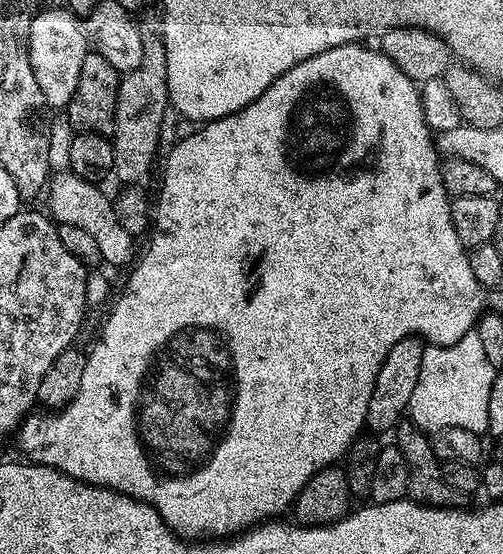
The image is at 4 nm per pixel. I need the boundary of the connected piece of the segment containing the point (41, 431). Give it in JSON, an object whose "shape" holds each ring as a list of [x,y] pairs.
{"shape":[[[357,43],[357,44],[341,44],[341,45],[340,45],[340,46],[336,46],[336,47],[335,47],[335,48],[333,48],[333,49],[332,49],[332,50],[324,50],[324,54],[323,54],[323,55],[322,55],[322,56],[321,56],[321,57],[320,57],[320,64],[322,64],[322,68],[323,68],[323,72],[322,72],[322,76],[310,76],[310,67],[312,67],[312,64],[311,64],[311,61],[309,61],[309,60],[305,60],[305,61],[304,61],[304,62],[300,62],[300,63],[299,63],[299,64],[297,64],[297,65],[296,65],[296,66],[292,66],[292,70],[288,70],[288,71],[287,71],[287,72],[285,72],[285,73],[284,73],[284,74],[280,74],[280,78],[276,78],[276,82],[272,82],[272,86],[268,86],[268,90],[264,90],[264,94],[260,94],[260,98],[259,98],[259,99],[258,99],[258,100],[254,100],[254,101],[252,101],[252,102],[251,102],[251,103],[250,103],[250,104],[249,104],[249,105],[248,105],[248,106],[244,106],[244,107],[243,107],[243,108],[241,108],[241,109],[239,109],[239,111],[238,111],[238,112],[233,112],[233,114],[232,114],[232,115],[230,115],[230,116],[224,116],[224,117],[222,117],[222,118],[220,118],[220,119],[219,119],[219,120],[208,120],[208,121],[205,121],[205,123],[203,123],[203,124],[202,124],[202,125],[201,125],[201,127],[199,127],[199,128],[202,128],[202,129],[200,129],[200,130],[199,130],[199,132],[194,132],[194,133],[192,133],[192,134],[191,134],[191,136],[186,136],[186,137],[184,137],[184,138],[183,138],[183,140],[182,140],[182,141],[180,141],[180,142],[179,142],[179,144],[178,144],[178,145],[176,145],[176,146],[175,146],[175,148],[174,148],[174,149],[172,149],[172,150],[171,150],[171,152],[170,152],[170,153],[168,153],[168,154],[167,154],[167,156],[166,156],[166,169],[164,169],[164,170],[163,170],[163,172],[162,172],[162,189],[160,189],[160,190],[159,190],[159,192],[158,192],[158,196],[157,196],[157,192],[156,192],[156,207],[155,207],[155,208],[154,208],[154,209],[153,209],[153,212],[152,212],[152,231],[151,231],[151,232],[150,232],[150,233],[149,233],[149,236],[150,236],[150,235],[151,235],[151,236],[150,236],[150,249],[148,249],[148,250],[147,250],[147,252],[146,252],[146,253],[144,253],[144,254],[143,254],[143,256],[142,256],[142,261],[140,261],[140,262],[139,262],[139,264],[138,264],[138,265],[136,265],[136,264],[137,264],[137,263],[135,263],[135,264],[134,264],[134,265],[133,265],[133,267],[131,267],[131,268],[130,268],[130,269],[129,269],[129,271],[130,271],[130,270],[131,270],[131,272],[130,272],[130,277],[128,277],[128,278],[127,278],[127,280],[126,280],[126,289],[124,289],[124,290],[123,290],[123,292],[122,292],[122,293],[120,293],[120,294],[119,294],[119,296],[118,296],[118,301],[116,301],[116,302],[115,302],[115,304],[114,304],[114,309],[112,309],[112,310],[111,310],[111,312],[110,312],[110,313],[108,313],[108,314],[107,314],[107,316],[106,316],[106,321],[104,321],[104,322],[103,322],[103,324],[102,324],[102,333],[100,333],[100,334],[99,334],[99,336],[98,336],[98,341],[96,341],[96,342],[95,342],[95,344],[94,344],[94,349],[92,349],[92,350],[91,350],[91,349],[89,349],[89,352],[88,352],[88,355],[87,355],[87,357],[86,357],[86,365],[85,365],[85,366],[84,366],[84,378],[80,378],[80,390],[79,390],[79,391],[78,391],[78,393],[77,393],[77,394],[76,394],[76,398],[75,398],[75,399],[74,399],[74,400],[73,400],[73,402],[71,402],[71,404],[68,404],[68,405],[65,405],[65,407],[63,407],[63,408],[62,408],[62,409],[61,409],[61,411],[59,411],[59,412],[58,412],[58,413],[57,413],[57,414],[46,414],[46,415],[50,415],[50,416],[37,416],[37,414],[34,414],[34,415],[31,415],[31,416],[30,416],[30,417],[29,417],[29,418],[26,418],[26,419],[23,419],[23,421],[22,421],[22,423],[21,423],[21,425],[20,425],[20,427],[19,427],[19,429],[18,429],[18,431],[17,431],[17,433],[16,433],[16,441],[17,441],[17,440],[18,440],[18,444],[19,444],[19,446],[20,446],[20,447],[22,447],[22,448],[23,448],[23,450],[24,450],[24,451],[26,451],[26,452],[34,452],[34,456],[32,456],[32,460],[33,460],[33,463],[35,463],[35,464],[48,464],[48,465],[50,465],[50,467],[51,467],[51,468],[57,468],[57,469],[58,469],[58,471],[60,471],[60,472],[63,472],[63,473],[64,473],[64,474],[68,474],[68,475],[69,475],[69,476],[71,476],[71,477],[72,477],[72,479],[74,479],[74,480],[83,480],[83,481],[84,481],[84,483],[86,483],[86,484],[96,484],[96,485],[98,485],[98,487],[100,487],[100,488],[110,488],[110,489],[112,489],[112,491],[114,491],[114,492],[123,492],[123,494],[124,494],[124,495],[126,495],[126,496],[131,496],[131,498],[133,498],[133,499],[134,499],[134,500],[143,500],[143,502],[145,502],[145,504],[150,504],[150,505],[152,505],[152,506],[153,506],[153,507],[154,507],[154,509],[156,509],[156,510],[157,510],[157,511],[158,511],[158,513],[159,513],[159,514],[160,514],[160,518],[161,518],[161,519],[162,519],[162,520],[163,520],[163,521],[164,521],[164,523],[166,523],[166,524],[167,524],[167,525],[168,525],[168,526],[169,526],[169,527],[170,527],[170,528],[173,528],[173,529],[174,529],[174,531],[175,531],[175,532],[177,532],[177,533],[179,533],[179,534],[181,534],[181,535],[182,535],[182,536],[183,536],[183,537],[186,537],[186,538],[230,538],[230,537],[233,537],[233,536],[234,536],[234,535],[235,535],[235,534],[238,534],[238,533],[241,533],[241,532],[242,532],[242,531],[243,531],[243,530],[245,530],[245,529],[248,529],[248,528],[252,528],[252,527],[255,527],[255,526],[257,526],[257,525],[259,525],[259,524],[261,524],[261,523],[263,523],[263,522],[266,522],[266,521],[269,521],[269,520],[270,520],[270,519],[271,519],[271,518],[274,518],[274,517],[277,517],[277,516],[274,516],[274,515],[276,515],[276,514],[277,514],[277,512],[282,512],[282,511],[284,511],[284,510],[285,510],[285,508],[286,508],[286,511],[287,511],[287,509],[289,509],[289,508],[290,508],[290,507],[291,507],[291,505],[293,505],[293,502],[294,502],[294,498],[295,498],[295,496],[297,496],[297,495],[298,495],[298,491],[299,491],[299,490],[300,490],[300,489],[301,489],[301,488],[302,488],[302,487],[304,487],[304,485],[305,485],[305,484],[307,484],[307,483],[308,483],[308,481],[309,481],[309,480],[311,480],[311,479],[312,479],[312,477],[313,477],[313,476],[314,476],[314,475],[316,475],[316,473],[317,473],[317,472],[318,472],[318,471],[319,471],[319,470],[321,470],[321,469],[322,469],[322,468],[328,468],[328,467],[331,467],[331,466],[334,466],[334,465],[337,465],[337,464],[338,464],[338,463],[339,463],[339,461],[341,461],[341,460],[342,460],[342,459],[343,459],[343,457],[345,457],[345,455],[346,455],[346,453],[347,453],[347,452],[349,452],[349,451],[350,451],[350,446],[351,446],[351,444],[353,444],[353,443],[354,443],[354,441],[355,441],[355,440],[357,440],[357,439],[359,439],[359,436],[360,436],[360,433],[361,433],[361,432],[358,432],[358,431],[360,431],[360,430],[361,430],[361,431],[363,431],[363,429],[365,429],[365,428],[366,428],[366,415],[367,415],[367,414],[368,414],[368,398],[372,398],[372,386],[376,386],[376,374],[380,374],[380,366],[381,366],[381,365],[382,365],[382,363],[383,363],[383,362],[384,362],[384,358],[388,358],[388,350],[392,350],[392,346],[396,346],[396,342],[400,342],[400,338],[408,338],[408,337],[409,337],[409,336],[417,336],[417,337],[419,337],[419,338],[421,338],[421,339],[422,339],[422,340],[423,340],[423,341],[426,341],[426,342],[429,342],[429,343],[430,343],[430,344],[431,344],[431,345],[436,345],[436,344],[451,344],[451,343],[452,343],[452,342],[460,342],[460,338],[464,338],[464,334],[468,334],[468,333],[469,333],[469,332],[472,332],[472,331],[475,331],[475,328],[476,328],[476,325],[477,325],[477,323],[478,323],[478,317],[479,317],[479,316],[481,316],[481,315],[482,315],[482,313],[483,313],[483,311],[484,311],[484,309],[485,309],[485,308],[486,308],[486,307],[487,307],[487,304],[486,304],[486,296],[487,296],[487,293],[486,293],[486,292],[485,292],[485,291],[484,291],[484,289],[483,289],[483,286],[482,286],[482,284],[481,284],[481,283],[480,283],[480,282],[476,282],[476,274],[472,274],[472,266],[471,266],[471,265],[470,265],[470,257],[469,257],[469,255],[468,255],[468,249],[467,249],[467,247],[466,247],[466,245],[464,245],[464,244],[462,244],[462,243],[461,243],[461,242],[460,242],[460,238],[459,238],[459,237],[458,237],[458,235],[457,235],[457,234],[456,234],[456,230],[455,230],[455,229],[454,229],[454,227],[453,227],[453,226],[452,226],[452,218],[451,218],[451,217],[450,217],[450,201],[451,201],[451,197],[450,197],[450,196],[449,196],[449,195],[447,195],[447,196],[434,196],[434,176],[439,176],[439,175],[441,175],[441,169],[440,169],[440,153],[439,153],[439,151],[438,151],[438,149],[437,149],[437,147],[436,147],[436,140],[435,140],[435,137],[434,137],[434,136],[433,136],[433,135],[432,135],[432,129],[430,129],[430,128],[429,128],[429,127],[428,127],[428,125],[427,125],[427,124],[426,124],[426,119],[425,119],[425,118],[424,118],[424,110],[423,110],[423,109],[422,109],[422,97],[421,97],[421,95],[420,95],[420,88],[419,88],[419,85],[417,85],[417,84],[415,84],[415,83],[414,83],[414,81],[413,81],[413,80],[409,80],[409,79],[408,79],[408,77],[407,77],[407,76],[405,76],[405,75],[404,75],[404,74],[403,74],[403,72],[401,72],[401,71],[400,71],[400,69],[398,69],[398,68],[397,68],[397,66],[395,66],[395,64],[394,64],[394,63],[392,63],[392,62],[391,62],[391,61],[390,61],[390,59],[388,59],[388,57],[386,57],[386,56],[385,56],[385,55],[384,55],[384,53],[383,53],[383,52],[382,52],[382,51],[381,51],[381,50],[379,50],[379,49],[378,49],[378,48],[377,48],[377,47],[374,47],[374,48],[362,48],[362,47],[366,47],[366,46],[363,46],[363,45],[362,45],[362,44],[361,44],[361,43]]]}

